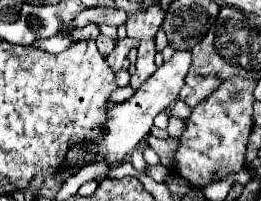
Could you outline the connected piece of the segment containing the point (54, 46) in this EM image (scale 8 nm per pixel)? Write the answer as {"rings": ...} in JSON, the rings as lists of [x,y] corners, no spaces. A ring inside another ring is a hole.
{"rings":[[[57,34],[57,36],[49,38],[49,40],[33,42],[33,46],[35,46],[37,50],[43,50],[43,52],[47,52],[47,54],[59,54],[59,52],[67,50],[71,44],[73,44],[73,42],[71,42],[67,36],[63,36],[63,34]]]}

